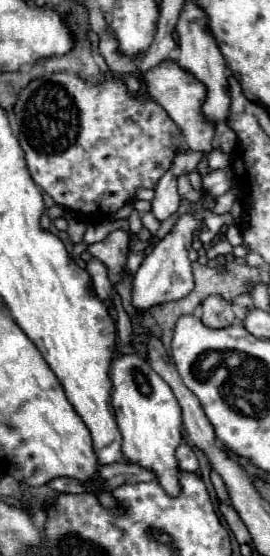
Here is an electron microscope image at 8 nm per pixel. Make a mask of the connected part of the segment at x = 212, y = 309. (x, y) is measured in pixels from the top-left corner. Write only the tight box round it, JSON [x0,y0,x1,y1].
[201,295,233,329]

